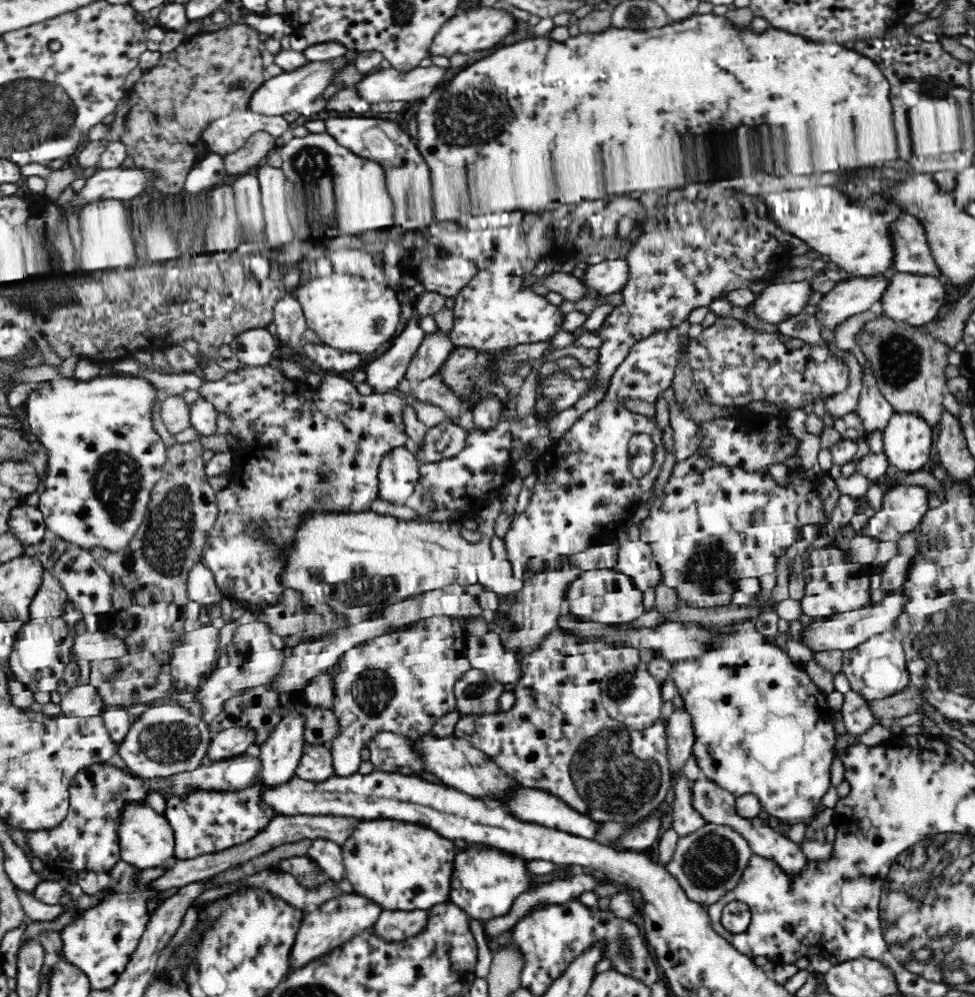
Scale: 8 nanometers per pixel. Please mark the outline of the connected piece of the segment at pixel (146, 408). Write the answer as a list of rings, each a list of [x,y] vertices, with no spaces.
[[[108,374],[106,377],[97,377],[88,382],[73,377],[55,378],[50,382],[40,382],[38,388],[28,396],[24,402],[28,424],[34,436],[37,436],[37,440],[45,446],[49,454],[47,474],[44,476],[46,488],[39,496],[37,508],[42,511],[44,523],[53,534],[71,544],[80,546],[82,549],[90,550],[90,548],[102,546],[106,550],[117,551],[124,549],[124,546],[127,546],[128,542],[132,540],[132,534],[136,530],[140,530],[147,518],[147,504],[151,501],[151,490],[163,477],[163,464],[166,461],[166,445],[158,440],[158,433],[150,430],[150,422],[152,422],[150,412],[152,412],[151,408],[156,402],[156,398],[158,398],[158,390],[143,377],[118,377],[113,374]]]

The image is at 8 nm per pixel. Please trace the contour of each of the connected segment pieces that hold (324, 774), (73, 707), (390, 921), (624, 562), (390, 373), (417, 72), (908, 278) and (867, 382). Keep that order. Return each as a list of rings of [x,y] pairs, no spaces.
[[[306,744],[305,752],[296,767],[296,777],[312,783],[322,783],[334,776],[329,745]]]
[[[90,683],[72,687],[61,695],[59,714],[77,718],[102,716],[105,702]]]
[[[383,909],[373,924],[376,933],[384,939],[405,939],[419,933],[426,925],[427,911],[420,909],[410,912]]]
[[[641,539],[620,546],[614,571],[616,575],[629,576],[634,586],[642,591],[660,584],[660,569],[654,560],[651,546]]]
[[[413,314],[405,321],[402,332],[391,341],[391,347],[365,366],[366,384],[373,393],[392,393],[405,378],[410,360],[420,342],[424,340],[424,329],[420,327],[420,315]]]
[[[431,65],[416,67],[410,72],[400,72],[394,67],[379,68],[366,75],[355,89],[366,102],[381,100],[416,100],[426,98],[442,80],[447,70]]]
[[[896,272],[892,276],[892,286],[887,286],[886,292],[883,292],[884,296],[880,300],[882,309],[884,309],[884,315],[896,322],[906,322],[916,327],[927,325],[936,320],[939,315],[939,309],[944,307],[946,290],[938,279],[933,279],[933,276],[930,276],[930,278],[932,280],[928,280],[926,275],[914,276],[914,274],[900,274],[900,272]]]
[[[867,360],[866,370],[862,376],[862,388],[856,411],[858,417],[862,419],[865,434],[871,433],[873,430],[883,431],[895,413],[892,405],[878,389],[873,366],[869,360]]]

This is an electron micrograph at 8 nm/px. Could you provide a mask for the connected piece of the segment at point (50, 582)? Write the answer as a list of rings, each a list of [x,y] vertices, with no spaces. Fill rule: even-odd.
[[[44,570],[43,581],[31,602],[30,618],[36,620],[61,617],[65,613],[65,604],[68,601],[67,592],[53,575],[53,571]]]

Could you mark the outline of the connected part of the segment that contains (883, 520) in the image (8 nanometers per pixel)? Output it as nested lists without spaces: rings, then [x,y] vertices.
[[[911,483],[894,484],[884,492],[881,510],[867,522],[864,536],[896,542],[914,530],[928,510],[928,489]]]

